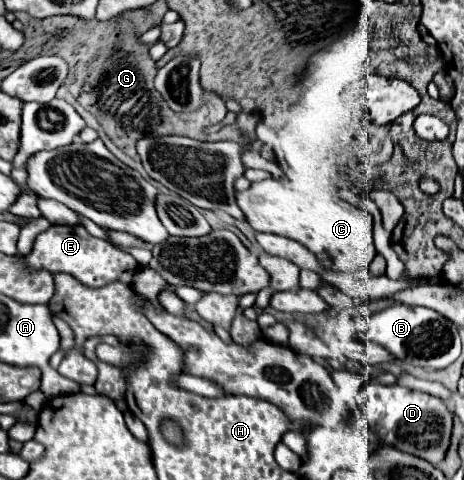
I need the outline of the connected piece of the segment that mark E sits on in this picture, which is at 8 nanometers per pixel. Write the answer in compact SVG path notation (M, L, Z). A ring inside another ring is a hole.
M51 226L49 230L41 232L35 238L33 250L29 256L19 256L23 262L33 270L49 270L53 274L65 272L75 276L85 286L105 286L109 282L123 282L131 284L133 272L139 268L139 264L133 260L131 254L117 250L105 240L93 238L83 226Z

